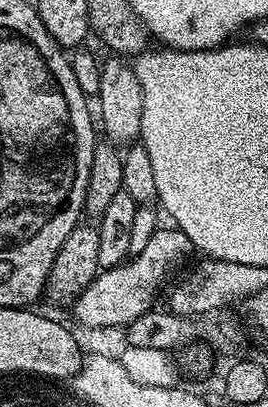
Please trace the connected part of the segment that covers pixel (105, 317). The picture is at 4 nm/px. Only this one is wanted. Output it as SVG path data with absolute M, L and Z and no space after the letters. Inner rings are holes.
M176 227L168 228L158 228L157 232L151 235L139 259L134 260L137 261L134 265L126 264L124 267L98 272L94 281L77 298L71 313L74 313L83 324L90 325L93 329L109 329L112 325L128 327L135 319L139 319L139 315L154 308L156 301L153 300L157 297L157 288L160 287L161 280L188 253L194 252L194 247L183 230Z

